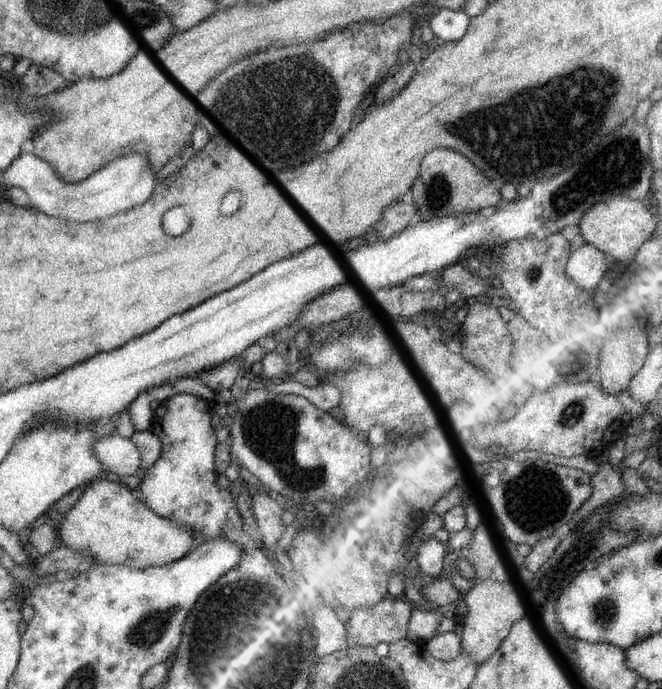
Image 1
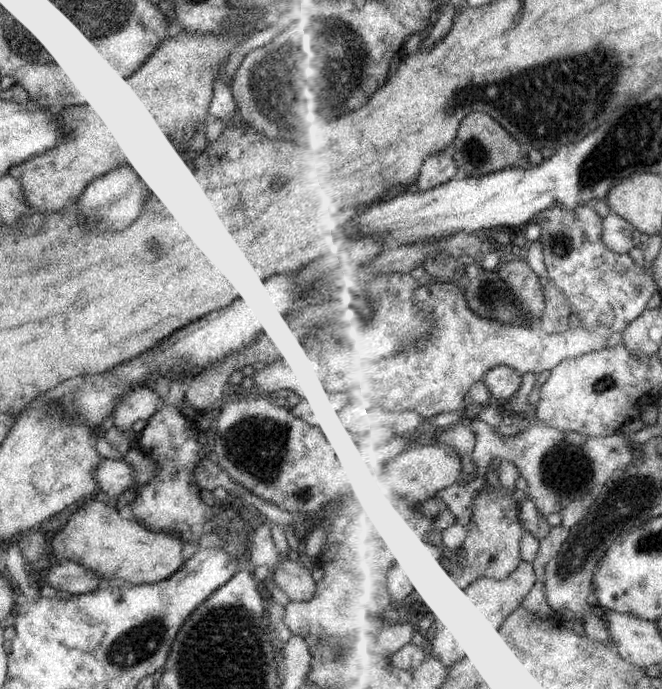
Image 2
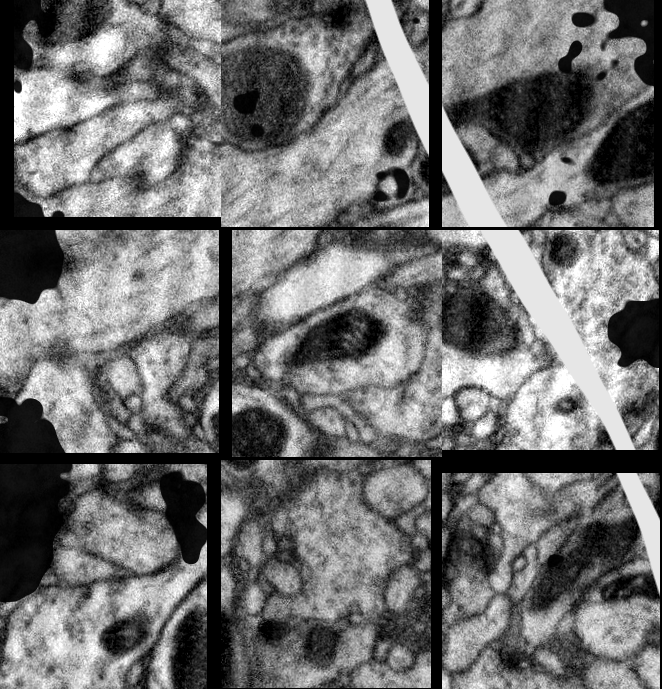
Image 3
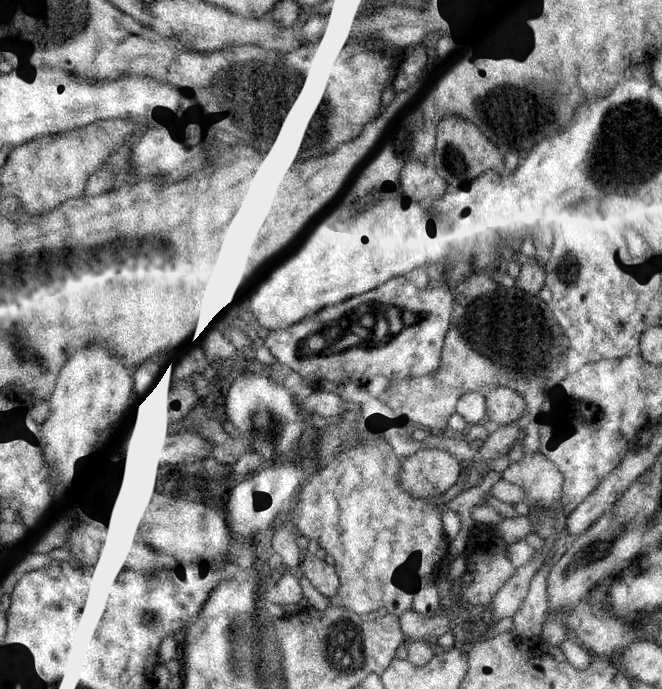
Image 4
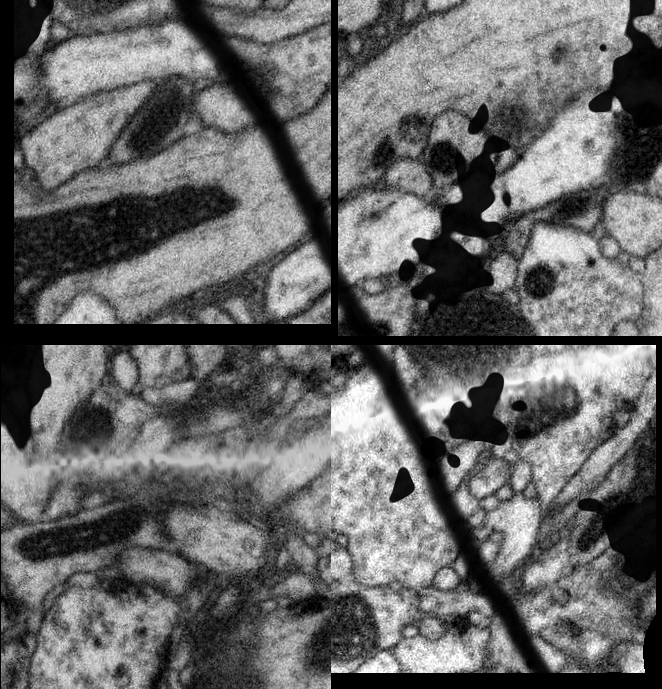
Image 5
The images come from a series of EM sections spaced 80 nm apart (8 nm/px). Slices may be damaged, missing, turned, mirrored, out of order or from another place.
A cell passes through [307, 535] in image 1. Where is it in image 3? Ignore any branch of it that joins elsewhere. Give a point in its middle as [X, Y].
[284, 579]

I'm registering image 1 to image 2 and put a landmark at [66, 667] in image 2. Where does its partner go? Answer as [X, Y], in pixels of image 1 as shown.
[81, 647]

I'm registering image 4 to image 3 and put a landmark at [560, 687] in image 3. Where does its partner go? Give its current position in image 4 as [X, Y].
[584, 666]

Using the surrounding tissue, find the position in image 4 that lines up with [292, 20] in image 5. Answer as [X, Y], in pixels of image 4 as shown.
[306, 34]

